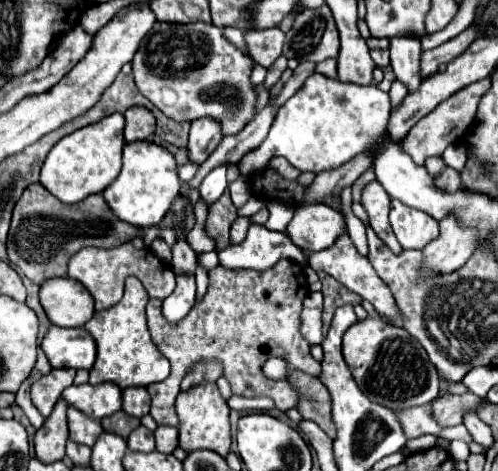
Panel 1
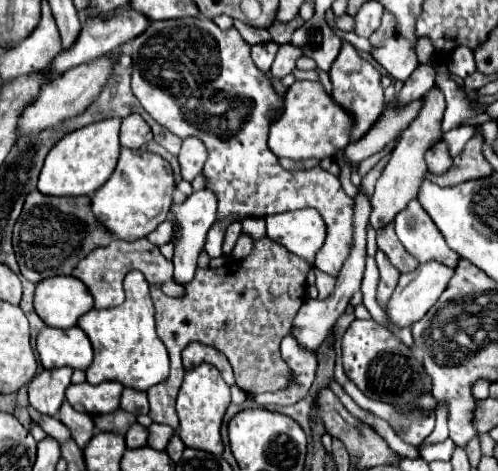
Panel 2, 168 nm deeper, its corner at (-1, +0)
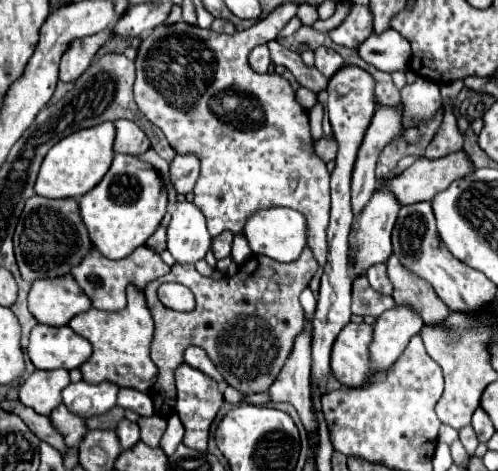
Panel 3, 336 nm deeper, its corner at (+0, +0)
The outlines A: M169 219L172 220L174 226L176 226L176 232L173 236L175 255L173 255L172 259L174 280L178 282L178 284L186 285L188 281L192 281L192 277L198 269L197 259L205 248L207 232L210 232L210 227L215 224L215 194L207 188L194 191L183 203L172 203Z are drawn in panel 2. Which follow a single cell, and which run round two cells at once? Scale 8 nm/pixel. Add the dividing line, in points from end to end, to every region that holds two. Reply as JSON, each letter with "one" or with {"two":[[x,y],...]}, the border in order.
{"A":"one"}

